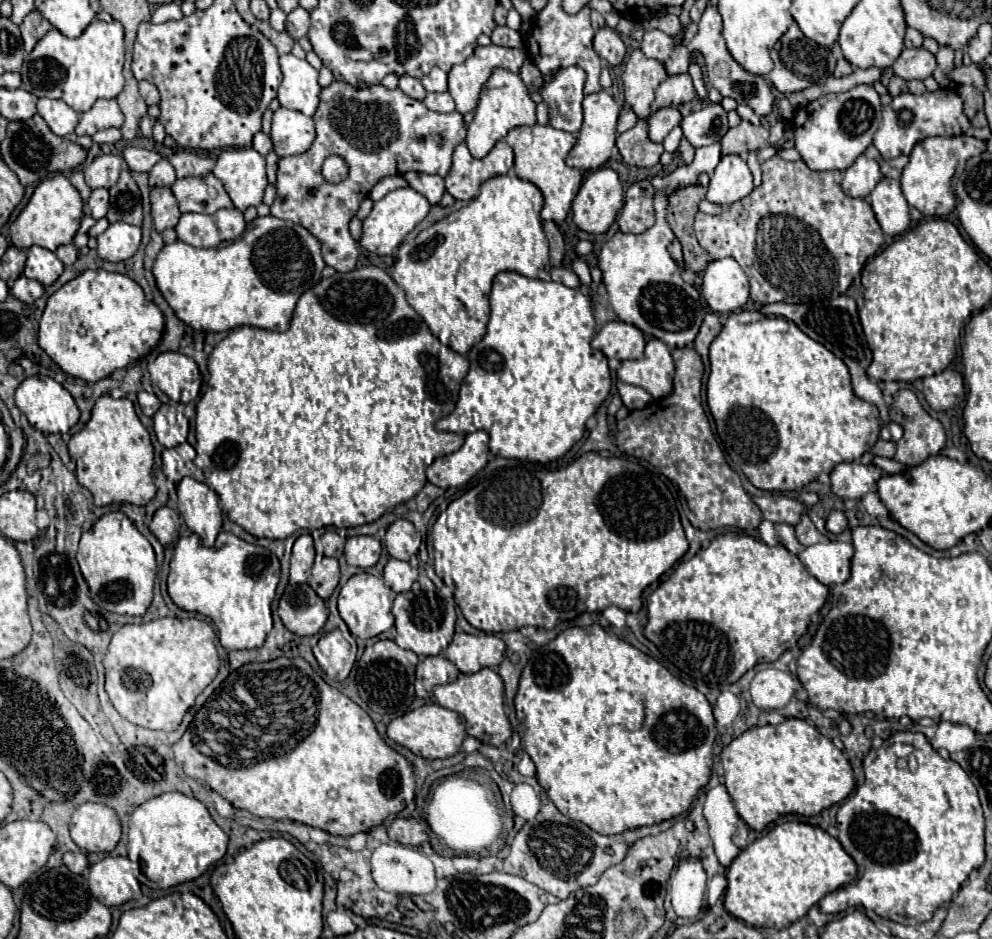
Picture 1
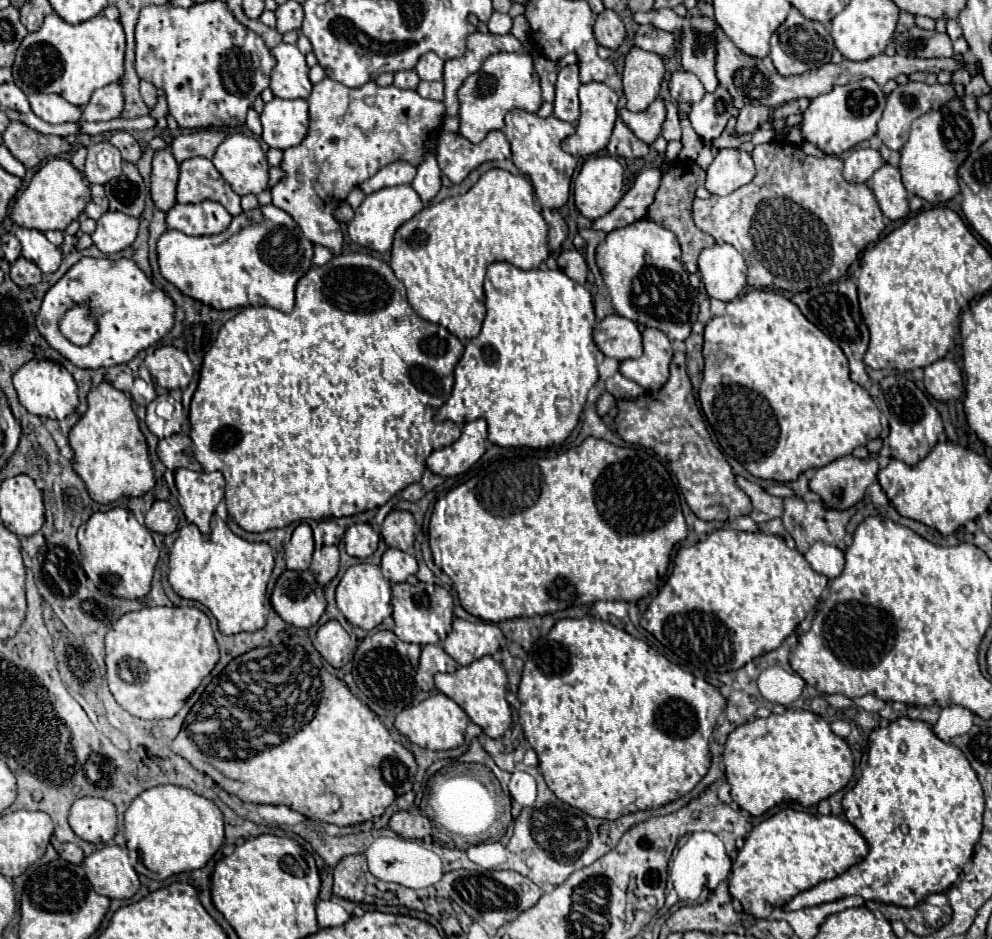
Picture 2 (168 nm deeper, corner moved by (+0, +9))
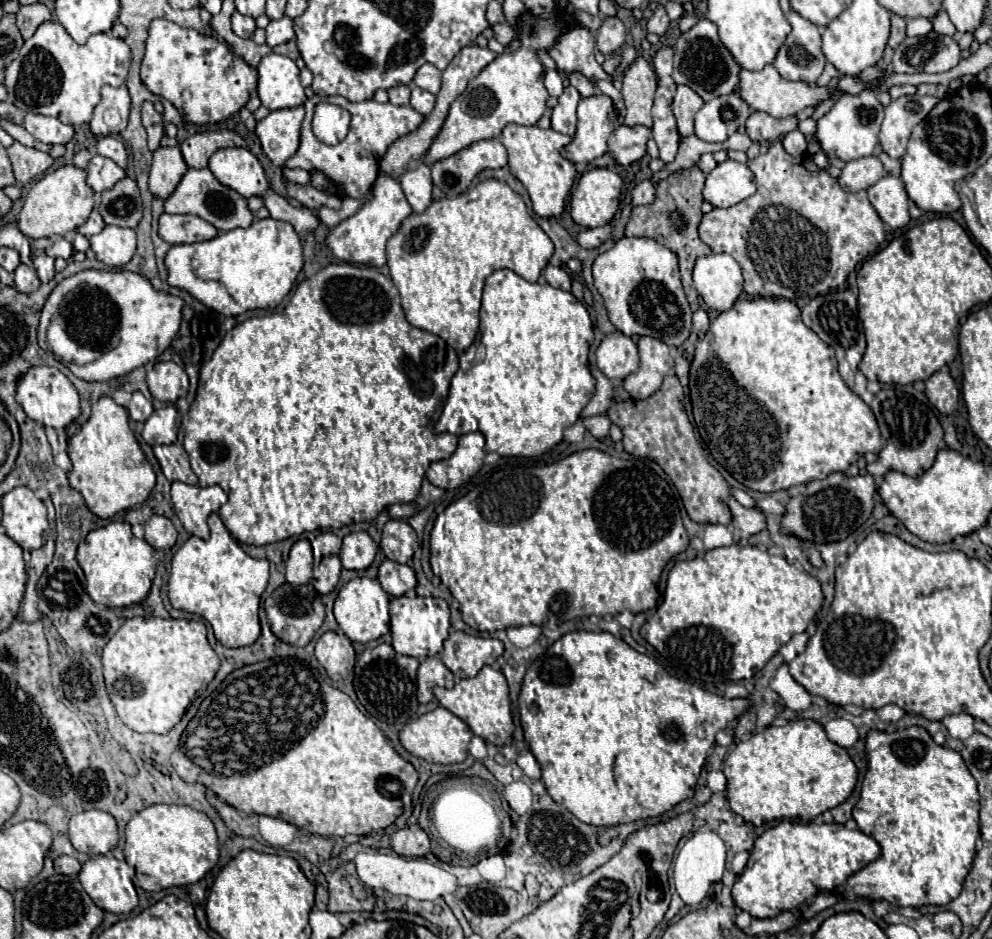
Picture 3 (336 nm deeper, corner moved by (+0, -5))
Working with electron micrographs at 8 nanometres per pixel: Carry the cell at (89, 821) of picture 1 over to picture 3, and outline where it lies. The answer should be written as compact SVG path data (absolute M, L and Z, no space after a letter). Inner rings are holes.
M100 809L82 811L70 819L68 837L80 853L104 855L118 843L116 819Z

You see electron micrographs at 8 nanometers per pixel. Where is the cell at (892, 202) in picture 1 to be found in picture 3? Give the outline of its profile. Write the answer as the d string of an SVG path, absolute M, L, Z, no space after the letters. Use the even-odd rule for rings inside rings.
M886 175L868 189L870 203L878 211L880 219L892 229L906 227L910 223L908 215L908 195L902 179Z

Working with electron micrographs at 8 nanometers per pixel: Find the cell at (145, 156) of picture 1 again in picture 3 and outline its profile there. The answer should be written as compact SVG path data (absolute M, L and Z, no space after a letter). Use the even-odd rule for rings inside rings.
M98 137L96 139L96 151L104 157L110 157L112 161L116 161L120 167L126 167L128 155L126 155L126 147L120 139L116 137Z

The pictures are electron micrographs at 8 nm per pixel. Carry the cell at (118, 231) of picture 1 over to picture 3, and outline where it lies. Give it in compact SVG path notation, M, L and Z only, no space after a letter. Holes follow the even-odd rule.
M106 225L98 235L90 237L90 245L98 261L120 267L126 265L136 251L136 233L134 229Z

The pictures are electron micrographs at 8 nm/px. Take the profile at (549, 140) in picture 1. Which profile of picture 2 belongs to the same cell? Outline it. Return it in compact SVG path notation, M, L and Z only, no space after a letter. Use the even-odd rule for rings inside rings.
M514 109L506 115L506 127L504 135L510 141L512 147L512 163L520 169L520 173L526 173L534 185L536 199L544 209L560 209L570 195L570 179L576 169L576 159L570 153L562 151L562 141L570 137L576 129L560 121L556 117L538 117L534 113Z

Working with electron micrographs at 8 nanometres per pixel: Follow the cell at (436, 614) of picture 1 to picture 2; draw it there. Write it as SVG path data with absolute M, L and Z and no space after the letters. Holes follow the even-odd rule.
M394 583L392 585L392 617L396 621L394 635L406 643L428 645L428 643L444 643L444 637L452 629L452 595L440 587L430 583Z

